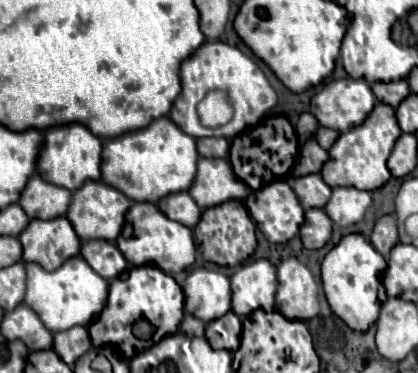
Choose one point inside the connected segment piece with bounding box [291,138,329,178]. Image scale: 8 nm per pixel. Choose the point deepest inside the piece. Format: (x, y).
(312, 157)

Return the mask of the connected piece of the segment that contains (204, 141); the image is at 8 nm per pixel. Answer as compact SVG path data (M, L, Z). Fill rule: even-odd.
M199 138L197 140L197 152L203 158L211 158L211 156L227 158L227 148L229 148L227 138Z

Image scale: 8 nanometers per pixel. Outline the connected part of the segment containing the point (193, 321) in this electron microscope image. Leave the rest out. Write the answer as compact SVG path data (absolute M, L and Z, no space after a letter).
M185 314L183 324L179 326L179 332L183 332L187 338L203 336L203 332L205 332L205 324L203 324L199 318L195 318L195 316L191 316L191 314Z

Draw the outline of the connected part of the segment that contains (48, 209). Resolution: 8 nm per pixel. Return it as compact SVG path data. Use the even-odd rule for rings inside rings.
M37 174L31 176L19 198L19 206L27 212L27 216L41 220L65 216L69 202L71 202L71 192L67 192L67 188L47 184Z

